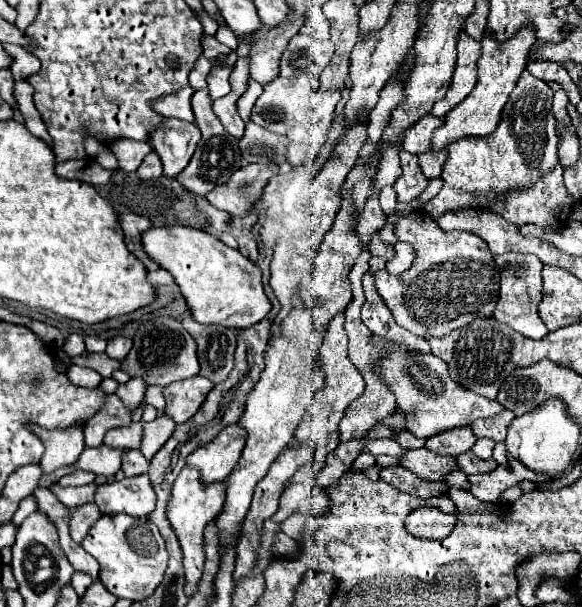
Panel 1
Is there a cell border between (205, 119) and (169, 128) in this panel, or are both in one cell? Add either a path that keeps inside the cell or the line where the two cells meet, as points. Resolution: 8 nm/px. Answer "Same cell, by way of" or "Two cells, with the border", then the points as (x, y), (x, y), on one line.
Two cells, with the border (176, 178), (180, 171), (183, 171), (188, 166), (188, 163), (190, 163), (198, 141), (201, 139), (200, 130), (194, 122)

